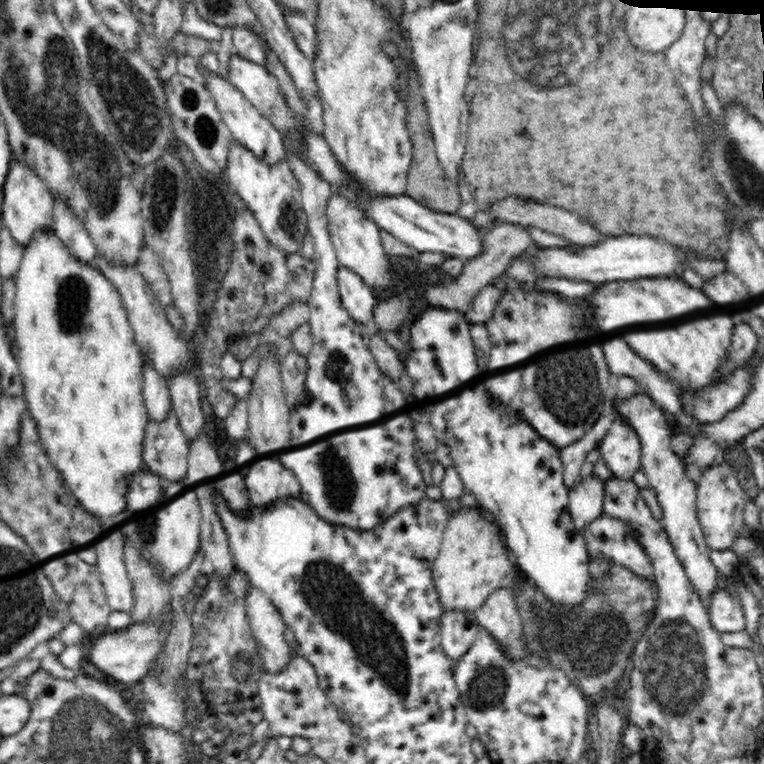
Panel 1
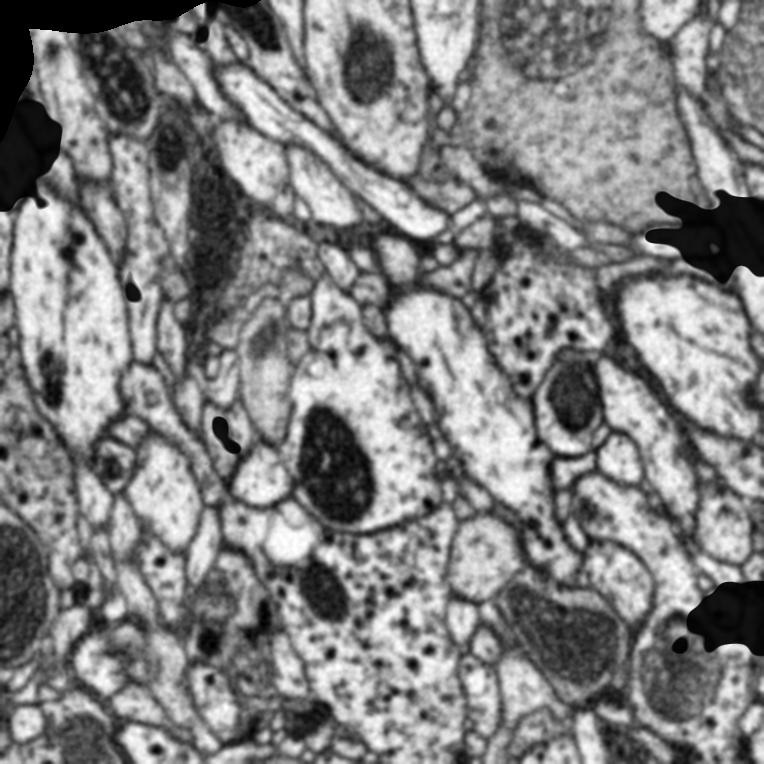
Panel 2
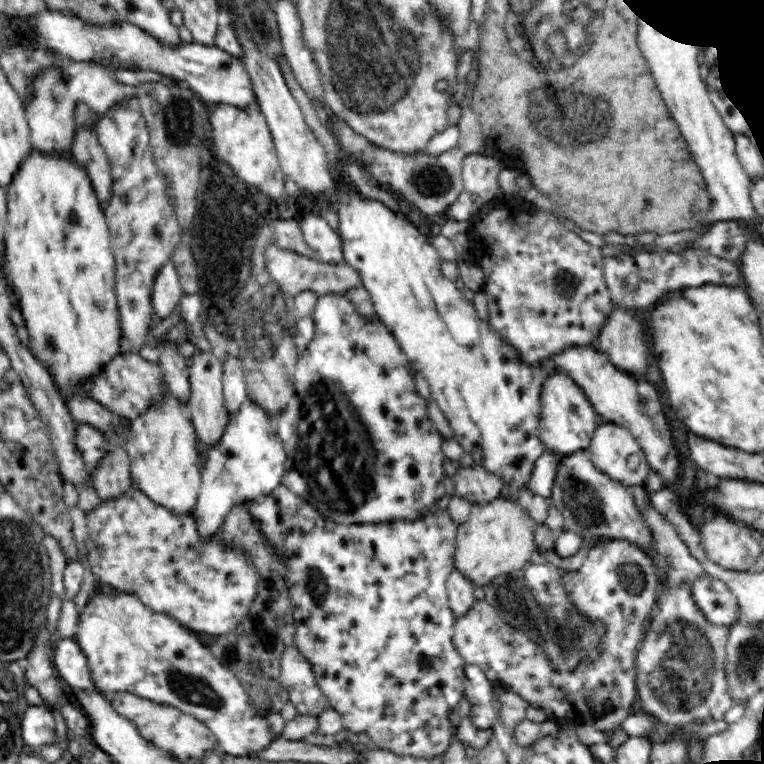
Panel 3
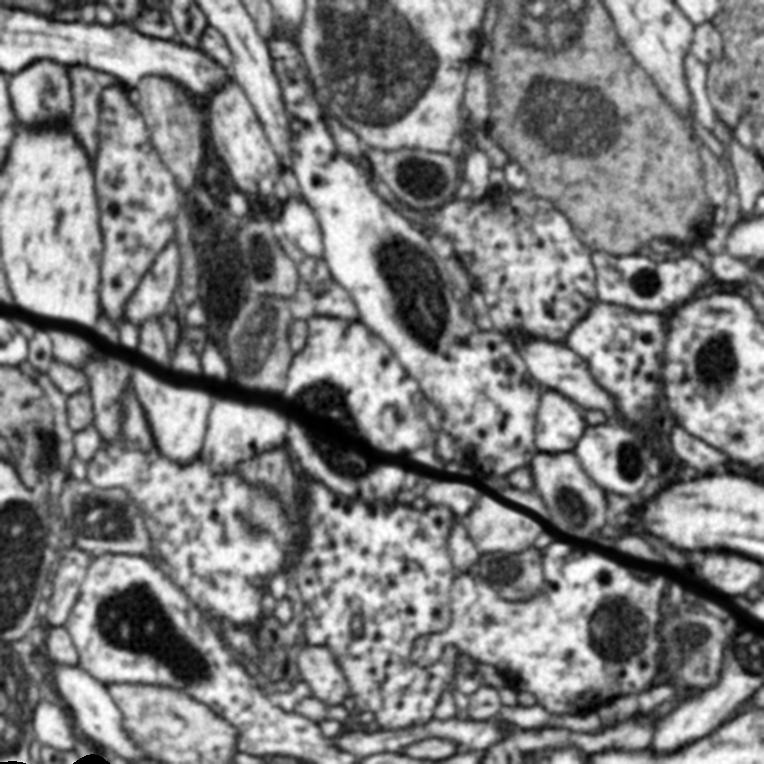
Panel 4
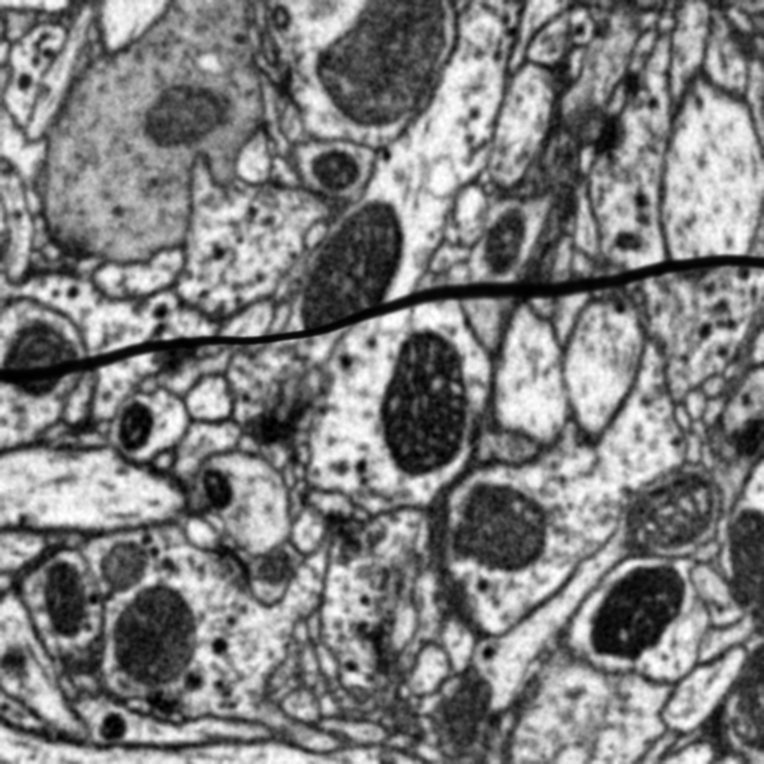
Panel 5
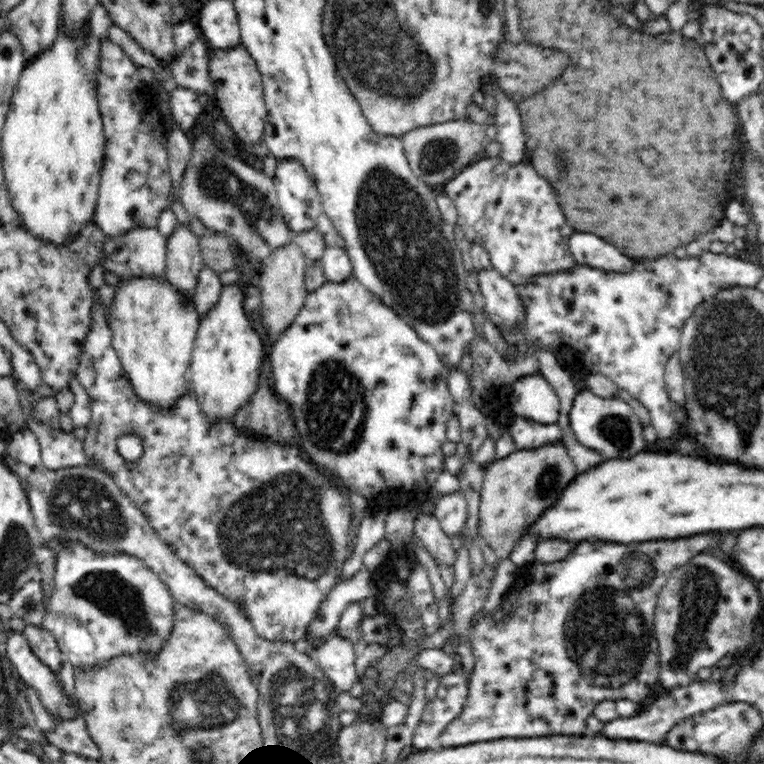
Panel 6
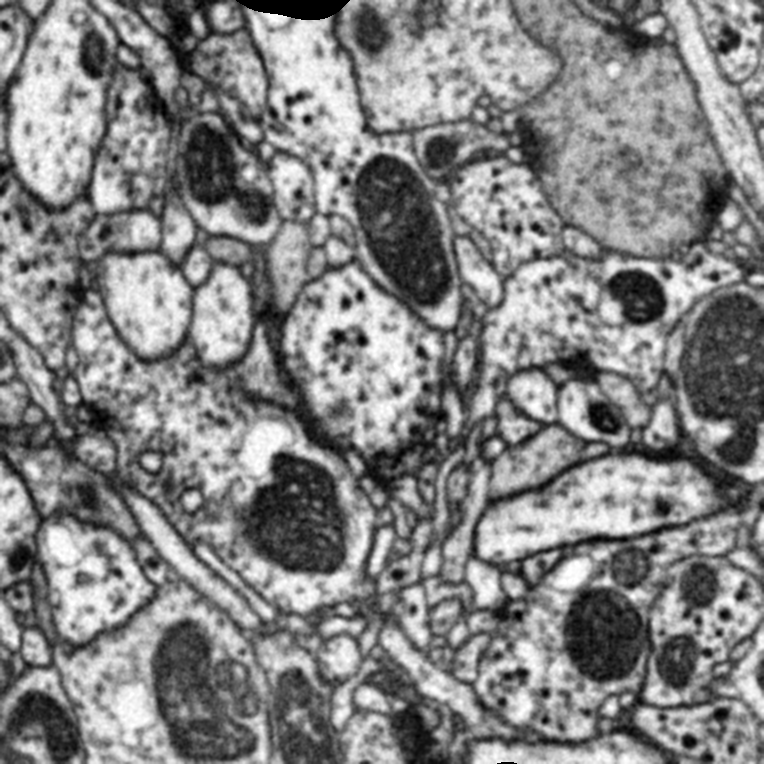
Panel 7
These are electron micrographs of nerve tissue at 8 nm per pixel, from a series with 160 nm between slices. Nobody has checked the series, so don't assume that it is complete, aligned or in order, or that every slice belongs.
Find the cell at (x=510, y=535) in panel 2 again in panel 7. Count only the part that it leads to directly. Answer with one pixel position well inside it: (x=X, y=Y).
(x=535, y=462)

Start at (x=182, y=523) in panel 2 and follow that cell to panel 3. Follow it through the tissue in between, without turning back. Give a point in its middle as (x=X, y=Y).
(x=162, y=444)

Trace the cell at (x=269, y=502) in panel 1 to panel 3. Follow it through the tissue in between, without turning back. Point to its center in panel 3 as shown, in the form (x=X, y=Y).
(x=249, y=463)

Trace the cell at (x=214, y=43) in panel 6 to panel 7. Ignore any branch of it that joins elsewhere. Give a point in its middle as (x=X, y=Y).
(x=223, y=17)

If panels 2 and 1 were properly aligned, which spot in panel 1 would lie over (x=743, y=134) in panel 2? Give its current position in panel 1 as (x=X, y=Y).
(x=747, y=146)

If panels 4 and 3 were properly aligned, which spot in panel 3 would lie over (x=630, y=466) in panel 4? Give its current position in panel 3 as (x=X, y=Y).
(x=635, y=455)

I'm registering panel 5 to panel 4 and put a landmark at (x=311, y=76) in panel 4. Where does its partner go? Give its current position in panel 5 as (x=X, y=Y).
(x=450, y=78)

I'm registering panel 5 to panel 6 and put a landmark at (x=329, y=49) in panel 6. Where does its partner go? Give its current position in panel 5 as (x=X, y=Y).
(x=435, y=57)

